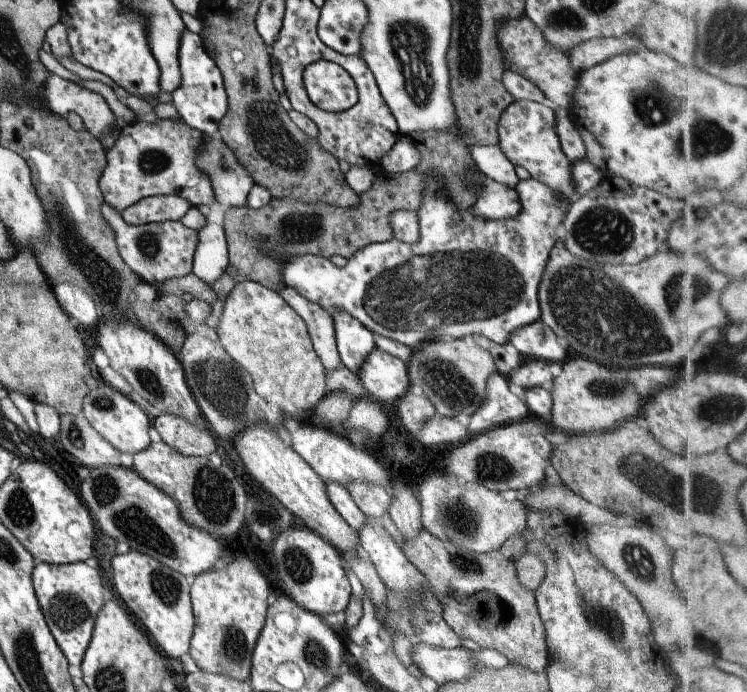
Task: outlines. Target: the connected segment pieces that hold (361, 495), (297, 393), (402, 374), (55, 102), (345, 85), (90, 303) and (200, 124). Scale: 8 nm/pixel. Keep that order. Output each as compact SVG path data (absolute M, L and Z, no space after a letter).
M350 481L346 488L360 511L367 518L377 520L388 512L392 495L388 490L373 485L372 482Z
M252 280L238 283L224 299L216 330L219 333L220 344L225 348L225 351L233 358L234 362L252 376L255 391L262 396L269 405L272 405L273 407L278 406L286 418L301 419L302 416L306 416L306 412L312 410L312 408L320 402L320 399L324 398L324 395L329 392L326 384L325 367L314 350L313 342L310 338L305 320L275 290Z
M377 346L364 356L361 371L352 374L381 402L392 403L407 392L410 384L407 364L400 358L381 351Z
M50 71L45 82L45 105L64 118L67 112L76 112L83 120L84 128L97 139L117 128L117 118L102 95Z
M332 61L309 64L304 69L303 81L308 98L323 111L339 113L352 108L359 99L351 74Z
M63 282L53 287L56 292L56 300L59 305L67 312L71 324L78 330L84 330L88 326L99 324L100 316L95 302L85 290L78 284Z
M186 29L180 35L179 44L179 67L181 72L181 85L172 93L173 103L179 112L183 122L199 130L204 135L217 136L219 132L219 122L228 110L227 92L225 91L223 76L213 58L205 51L203 38L192 31Z

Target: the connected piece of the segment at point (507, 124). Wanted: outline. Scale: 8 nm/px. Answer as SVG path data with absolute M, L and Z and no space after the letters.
M514 101L502 111L499 118L498 146L512 165L526 168L532 179L542 181L563 197L568 197L572 204L576 198L571 177L572 162L562 150L555 126L553 108L532 101Z

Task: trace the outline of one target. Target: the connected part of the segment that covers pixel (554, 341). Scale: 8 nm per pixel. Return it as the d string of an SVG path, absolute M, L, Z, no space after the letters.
M541 319L535 320L532 324L515 328L508 337L508 343L514 345L518 352L525 359L542 359L551 363L561 363L570 357L565 343L556 336L556 333Z

